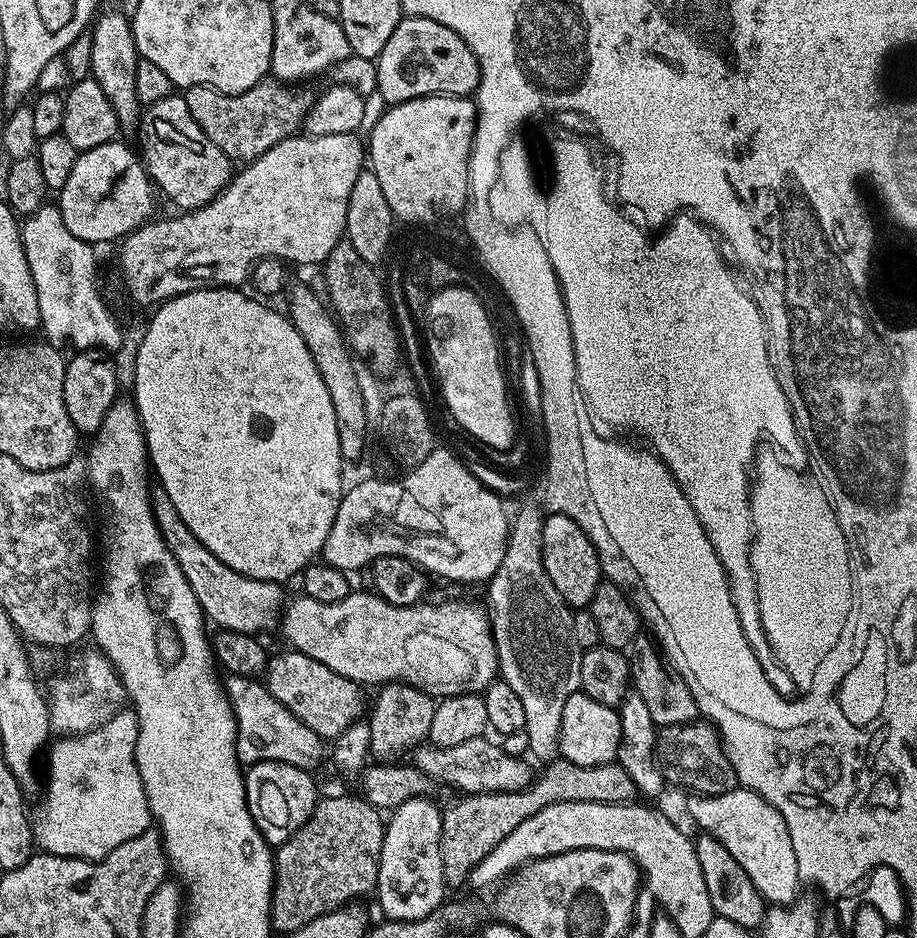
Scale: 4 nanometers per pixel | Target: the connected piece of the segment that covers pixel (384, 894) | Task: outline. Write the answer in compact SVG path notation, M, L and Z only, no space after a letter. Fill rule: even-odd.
M412 797L393 809L387 819L374 893L387 920L420 921L445 901L448 885L441 852L443 813L433 802L429 797Z

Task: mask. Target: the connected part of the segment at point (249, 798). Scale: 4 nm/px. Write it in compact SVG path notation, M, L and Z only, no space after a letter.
M258 762L244 772L246 802L262 838L270 846L279 846L295 834L312 816L318 795L313 773L306 768L290 766L286 762Z

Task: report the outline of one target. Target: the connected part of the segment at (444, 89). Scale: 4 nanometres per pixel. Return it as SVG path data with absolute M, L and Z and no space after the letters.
M405 15L398 22L394 34L390 34L390 42L376 59L376 90L380 91L388 106L401 104L407 100L417 100L419 96L462 96L471 97L480 84L480 64L476 55L466 46L466 42L450 26L442 26L442 22Z

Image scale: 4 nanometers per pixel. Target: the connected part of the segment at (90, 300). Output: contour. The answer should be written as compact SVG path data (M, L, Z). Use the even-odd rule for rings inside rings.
M45 202L23 221L20 237L30 266L30 278L34 278L34 290L38 294L40 328L46 343L65 354L91 348L116 354L124 344L124 332L96 289L97 249L70 234L66 222L62 222L59 207L52 202Z

